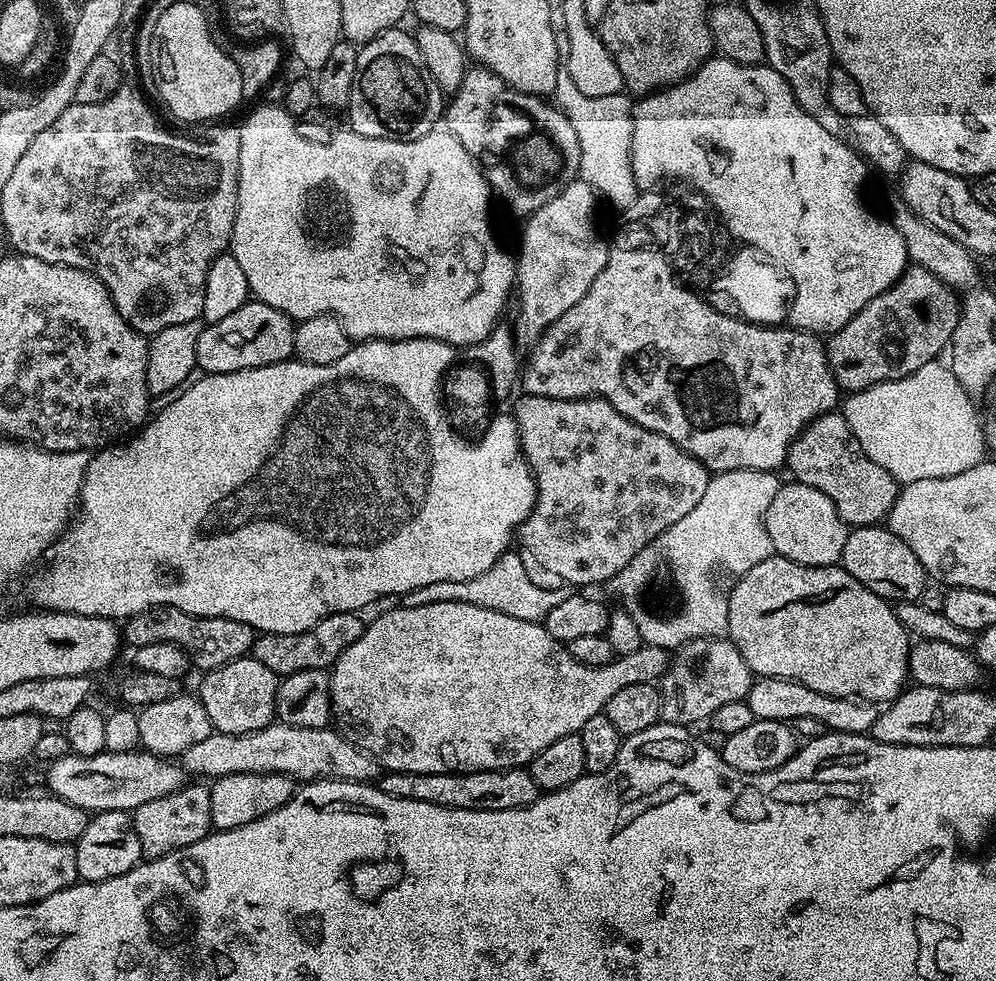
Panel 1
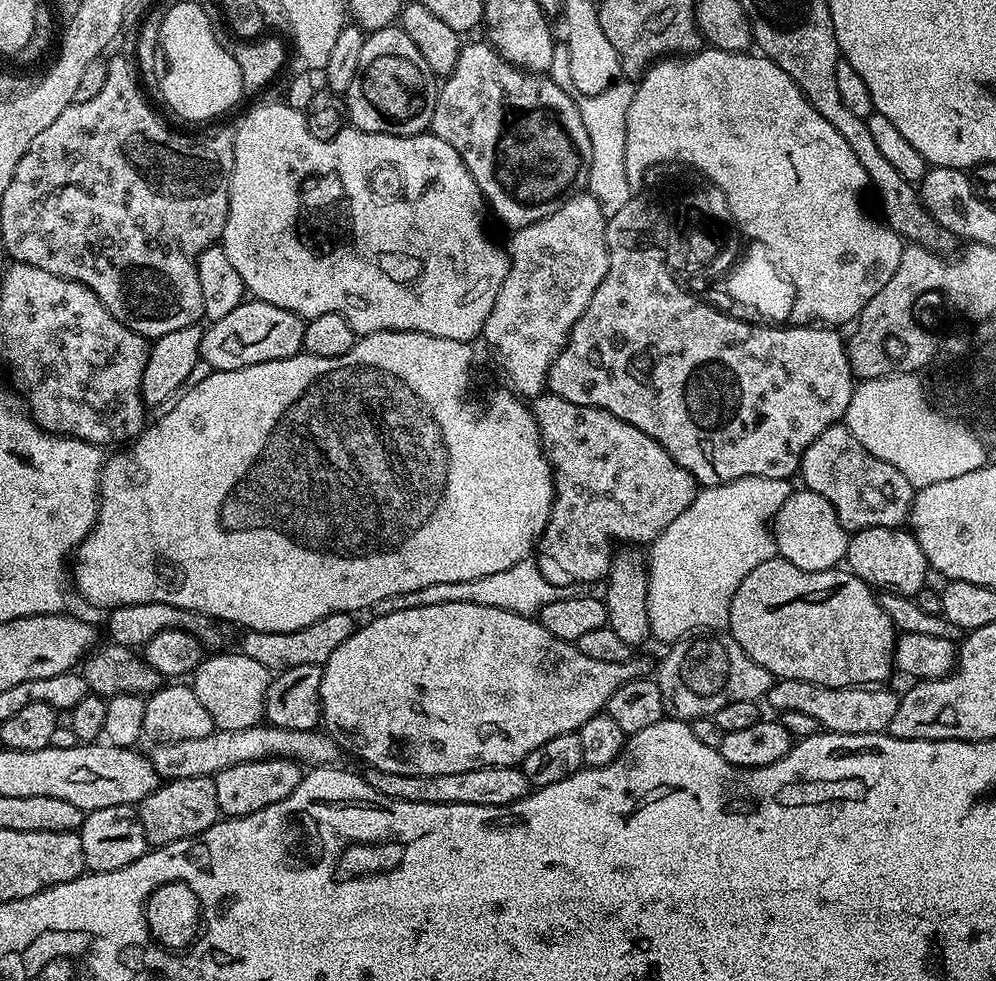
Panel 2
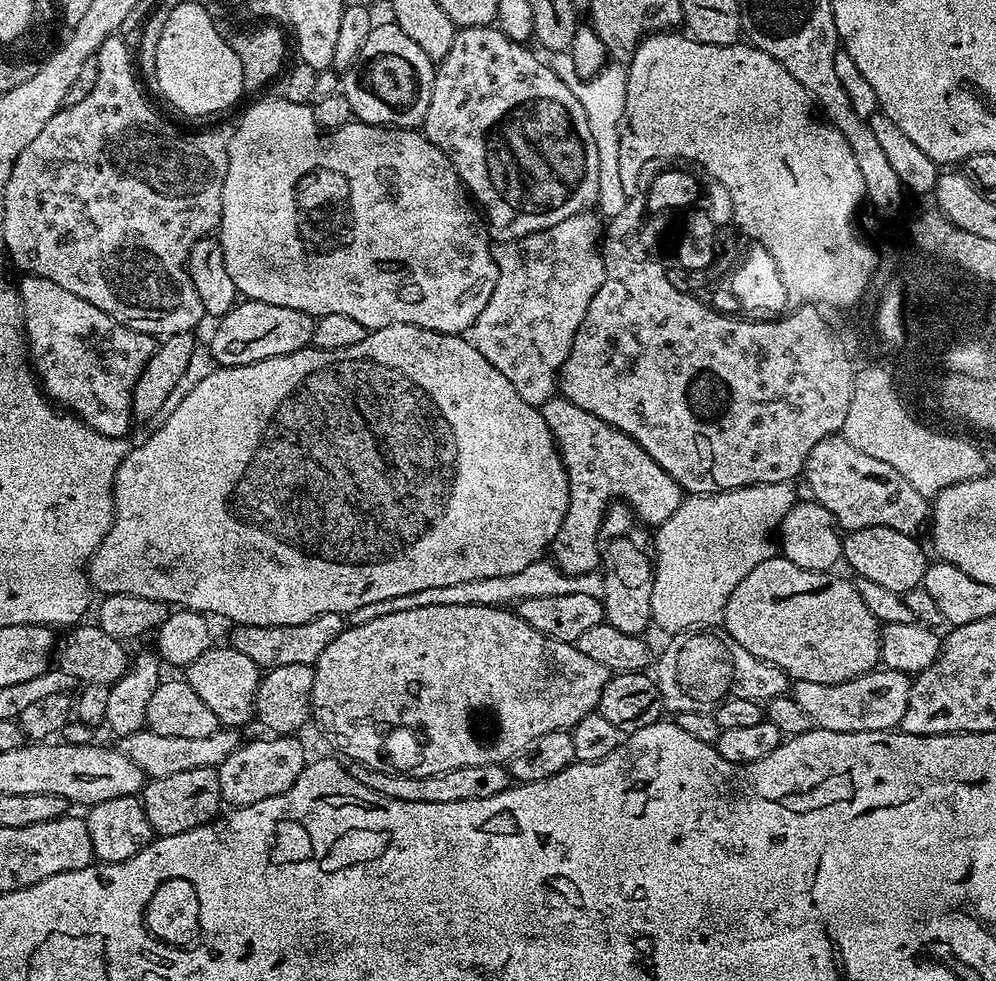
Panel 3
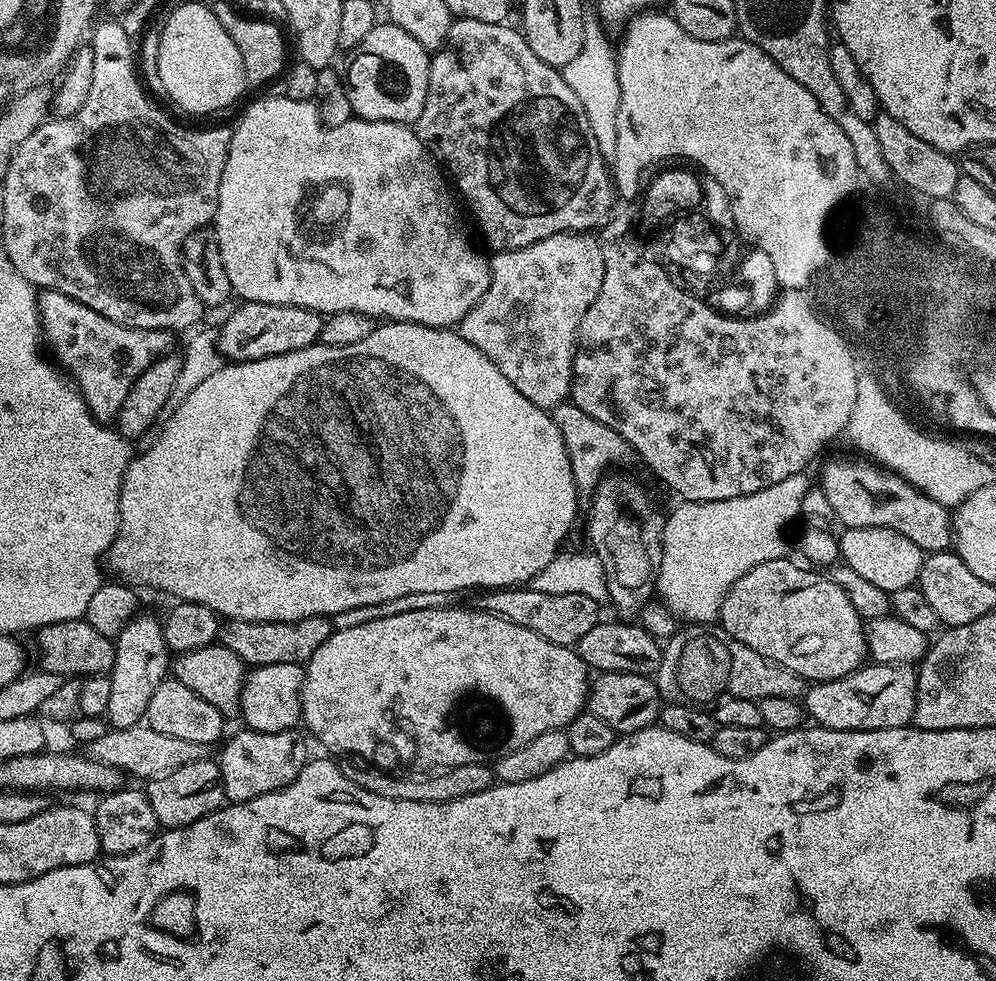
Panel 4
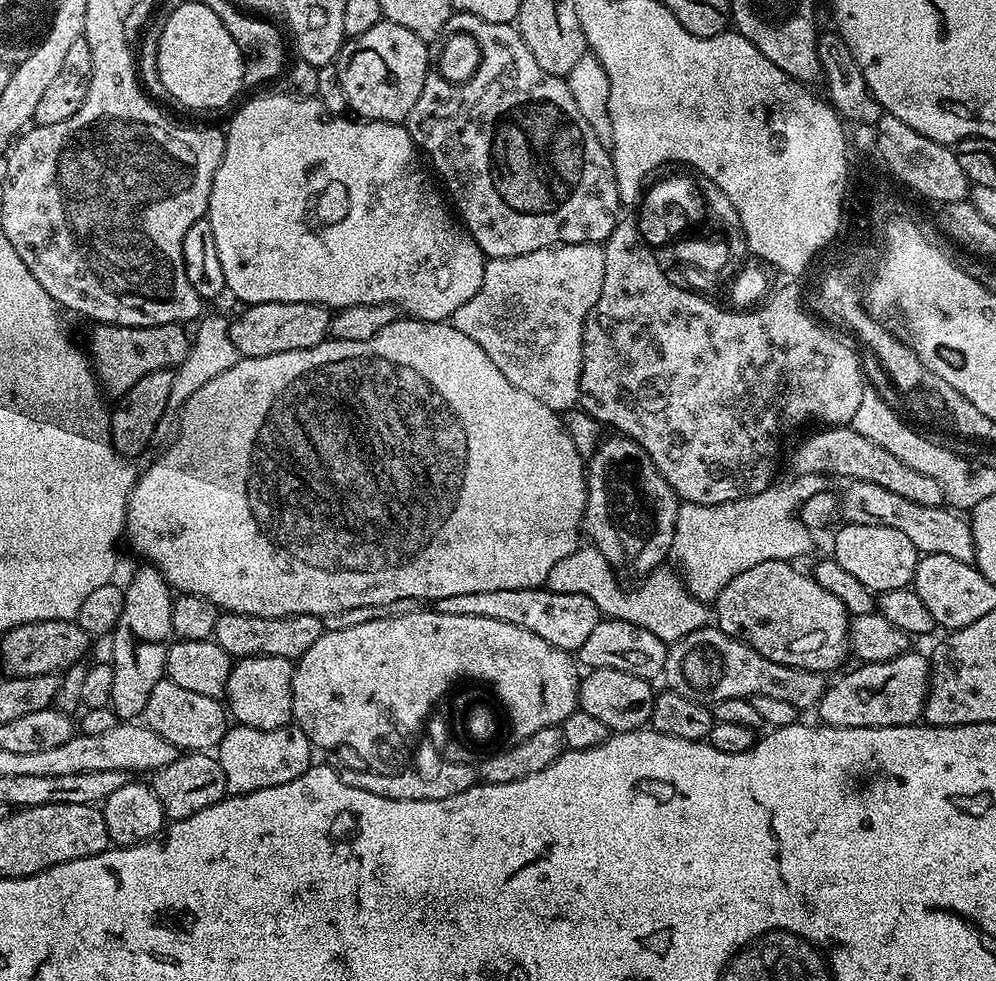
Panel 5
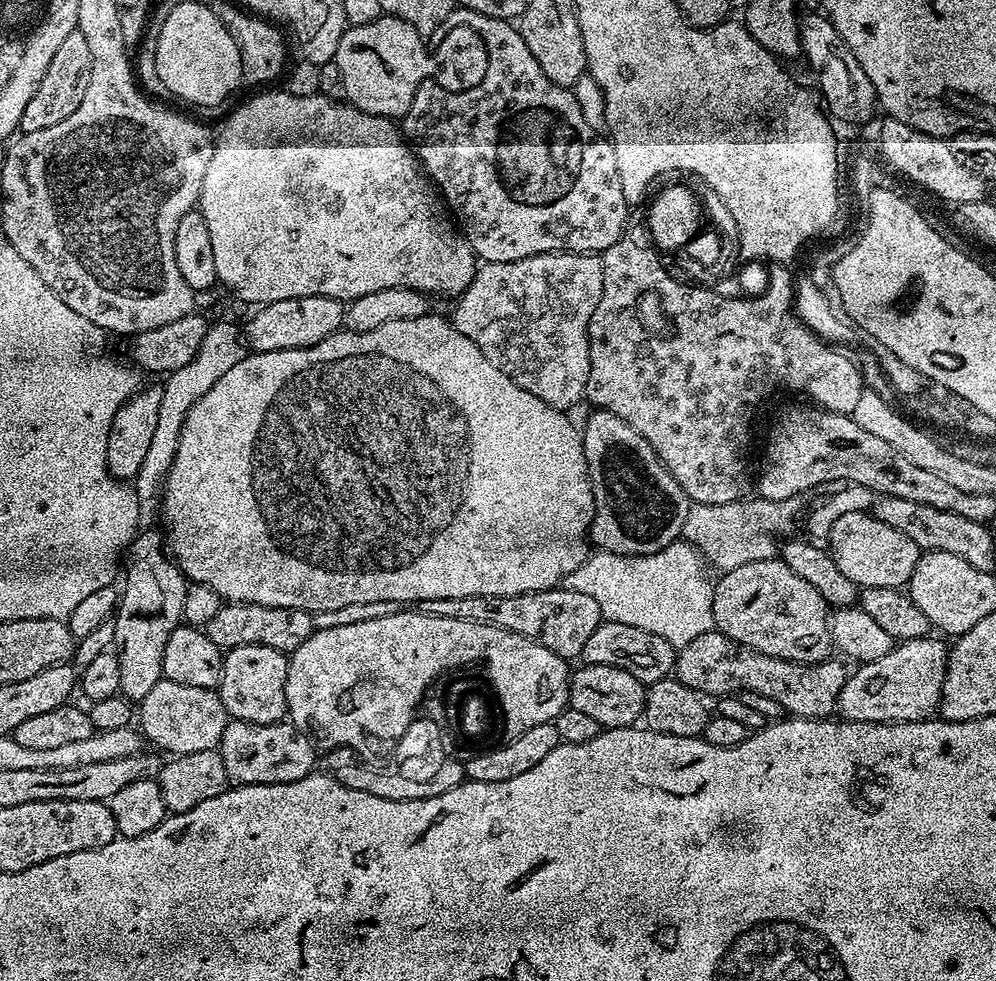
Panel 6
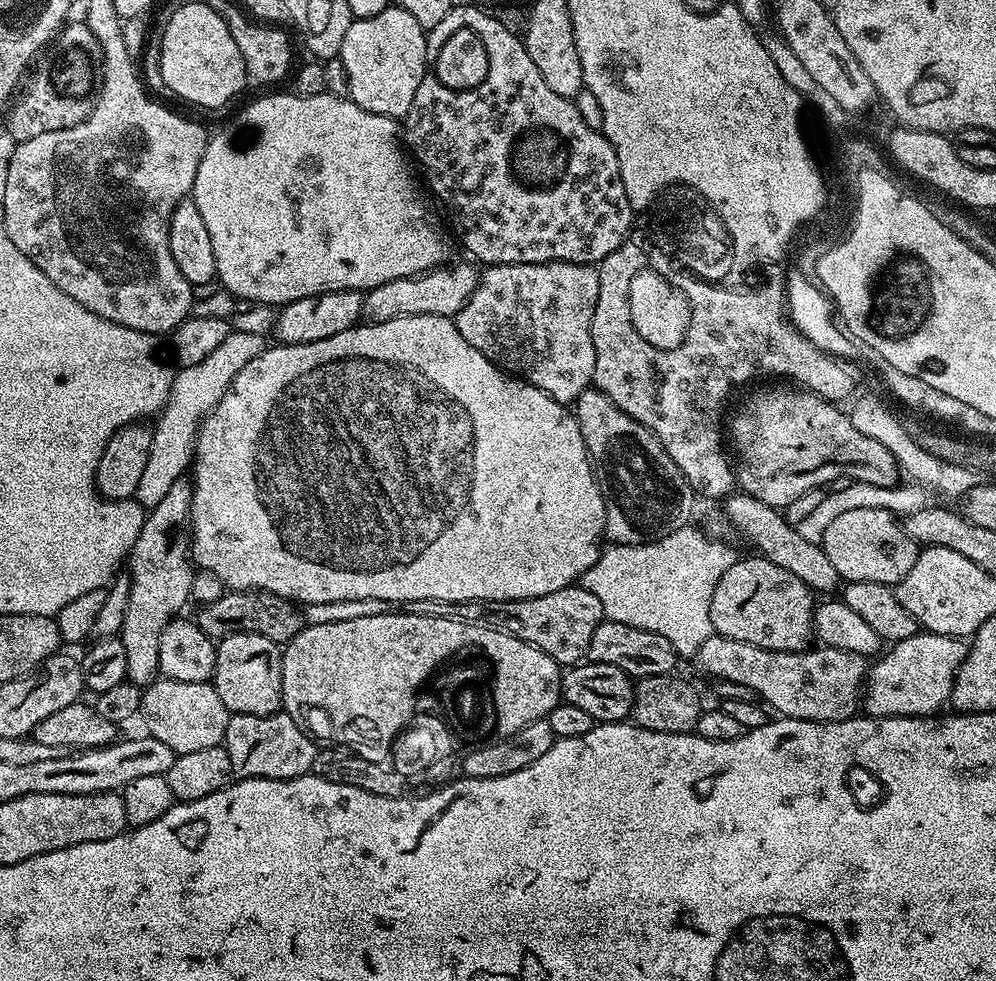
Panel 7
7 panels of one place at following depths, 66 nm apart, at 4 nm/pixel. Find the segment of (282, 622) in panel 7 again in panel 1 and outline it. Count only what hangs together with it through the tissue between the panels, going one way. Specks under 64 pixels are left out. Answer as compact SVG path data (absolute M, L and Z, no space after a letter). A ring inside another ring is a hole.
M339 612L322 618L317 624L310 626L310 630L298 634L279 636L273 632L265 632L257 635L250 655L258 662L262 662L266 670L275 672L280 678L294 674L298 670L331 669L342 654L342 650L346 650L346 646L362 638L366 627L366 620L362 617L363 615L354 612Z

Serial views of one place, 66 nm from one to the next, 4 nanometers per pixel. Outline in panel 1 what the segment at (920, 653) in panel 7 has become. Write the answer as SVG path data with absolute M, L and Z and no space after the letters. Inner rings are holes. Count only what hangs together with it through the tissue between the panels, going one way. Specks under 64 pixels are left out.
M762 676L752 681L752 688L746 697L750 710L754 710L757 720L782 720L793 722L798 718L816 718L825 729L833 732L871 733L878 715L873 701L861 700L855 696L827 696L810 690L793 680L784 680L781 676Z

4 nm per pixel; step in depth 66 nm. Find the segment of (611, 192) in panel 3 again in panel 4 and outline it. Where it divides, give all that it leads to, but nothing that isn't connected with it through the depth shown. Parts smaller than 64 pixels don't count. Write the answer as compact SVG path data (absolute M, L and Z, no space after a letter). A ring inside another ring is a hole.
M585 27L582 50L578 58L566 62L562 75L566 86L570 86L570 90L574 90L574 95L578 97L578 102L582 102L582 110L586 110L586 122L590 122L590 130L594 134L594 142L598 142L598 150L603 156L610 158L614 154L614 145L618 143L618 56L614 51L614 44L604 37L605 29L600 28Z

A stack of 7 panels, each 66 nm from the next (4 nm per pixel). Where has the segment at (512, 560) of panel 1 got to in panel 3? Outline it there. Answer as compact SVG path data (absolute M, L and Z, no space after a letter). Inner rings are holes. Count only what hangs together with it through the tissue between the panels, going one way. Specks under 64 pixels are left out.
M548 558L535 560L518 574L498 578L474 578L470 582L454 582L454 586L438 586L434 590L418 590L418 594L402 594L402 598L386 598L384 608L414 610L422 606L515 606L526 598L542 598L546 594L590 594L603 597L604 578L599 571L572 576L563 572L559 564ZM549 560L549 561L548 561Z

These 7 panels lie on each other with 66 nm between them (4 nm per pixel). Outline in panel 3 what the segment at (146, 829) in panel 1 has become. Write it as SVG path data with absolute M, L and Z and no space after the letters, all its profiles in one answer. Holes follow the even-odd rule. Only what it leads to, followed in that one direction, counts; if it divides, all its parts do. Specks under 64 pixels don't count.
M195 768L149 779L142 789L142 803L153 833L160 836L182 834L209 823L213 819L212 815L222 808L217 769Z

